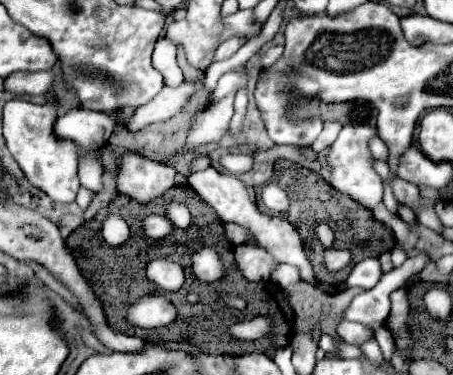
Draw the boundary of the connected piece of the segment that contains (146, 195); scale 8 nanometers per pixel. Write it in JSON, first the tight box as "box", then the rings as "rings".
{"box":[115,151,177,203],"rings":[[[123,151],[119,161],[115,177],[115,191],[119,195],[127,195],[139,203],[149,203],[175,185],[173,177],[177,171],[169,165],[149,161],[129,151]]]}

